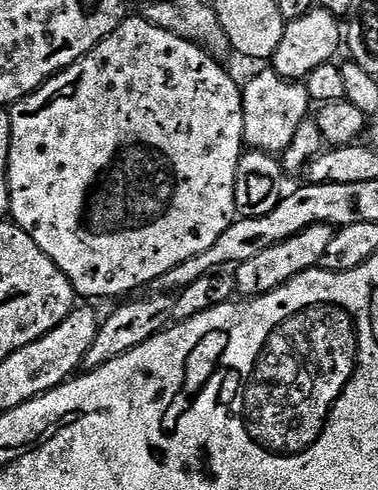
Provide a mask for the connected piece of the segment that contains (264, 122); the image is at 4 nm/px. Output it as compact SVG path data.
M266 68L242 87L241 116L242 141L251 148L287 147L293 140L305 114L311 105L308 87L278 76L276 70Z

